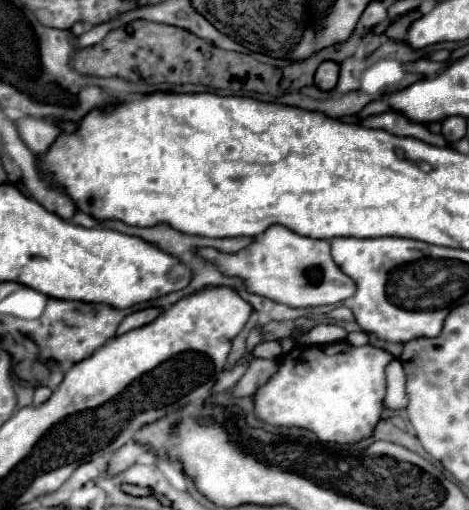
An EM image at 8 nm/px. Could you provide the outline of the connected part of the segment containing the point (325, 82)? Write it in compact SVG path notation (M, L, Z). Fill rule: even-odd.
M324 61L318 71L316 71L316 87L322 89L322 91L332 91L338 83L338 71L340 71L340 65L334 63L334 61Z

